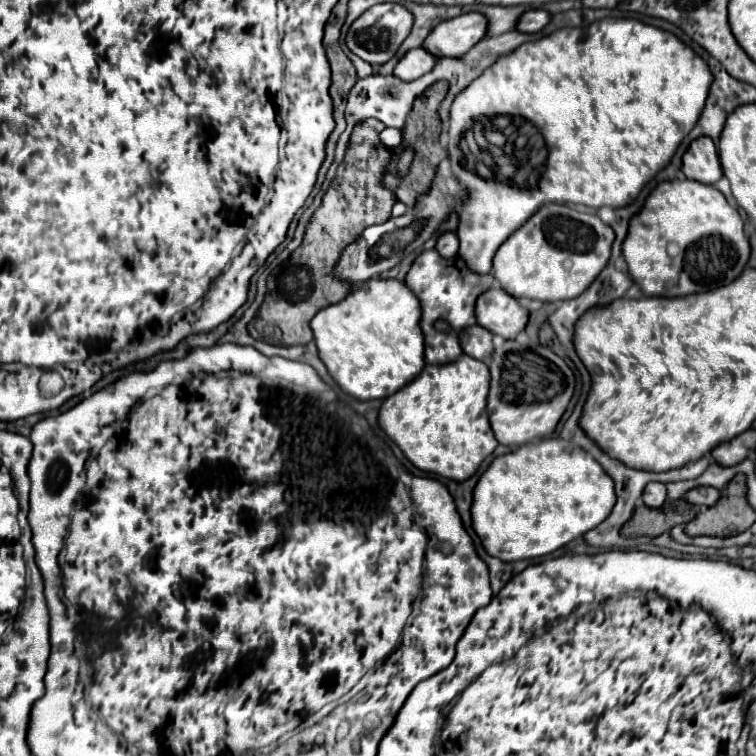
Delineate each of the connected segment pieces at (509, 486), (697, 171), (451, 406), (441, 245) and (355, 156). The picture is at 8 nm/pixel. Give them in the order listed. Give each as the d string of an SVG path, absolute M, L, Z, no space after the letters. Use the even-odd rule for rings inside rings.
M550 437L526 443L508 455L496 457L474 487L470 513L472 527L488 555L500 557L502 561L520 561L548 555L598 527L610 515L614 501L614 481L604 469L584 449Z
M698 137L682 157L682 173L698 183L716 183L722 177L718 149L710 137Z
M468 355L446 365L426 365L414 381L382 403L378 425L420 471L466 481L498 445L486 413L488 381L486 363Z
M452 231L442 233L438 237L438 241L436 241L436 251L442 257L454 257L454 255L458 255L458 237Z
M364 119L352 131L344 161L340 163L338 173L332 185L328 187L328 193L324 195L324 203L314 211L314 215L306 225L302 245L294 251L286 271L272 271L266 279L268 291L266 291L264 307L248 325L248 333L254 339L268 341L268 343L272 341L280 345L306 345L308 341L312 341L310 321L316 315L316 311L342 301L350 291L348 285L332 277L332 267L340 251L348 243L356 241L366 227L388 221L392 207L396 203L396 195L382 187L382 173L390 159L390 151L384 145L380 145L378 135L382 129L384 125L380 121ZM262 319L264 319L264 327L260 329L258 325ZM264 329L268 331L268 335L274 335L274 337L264 337Z

